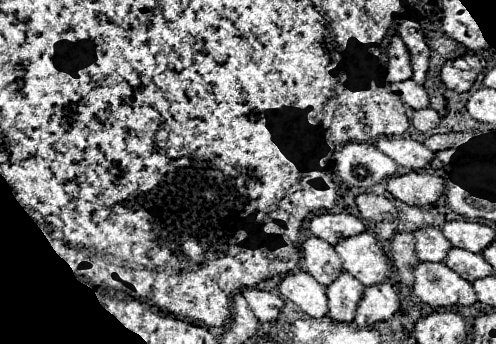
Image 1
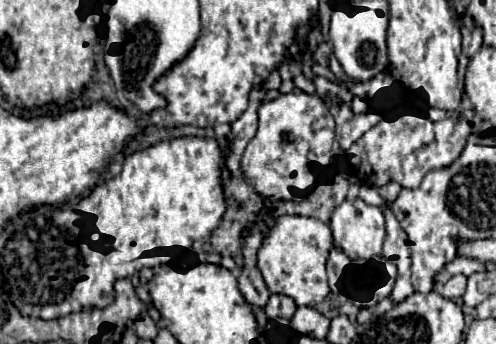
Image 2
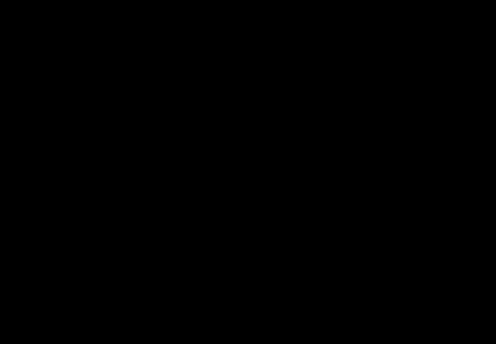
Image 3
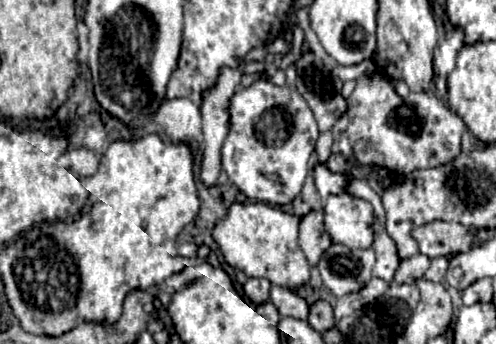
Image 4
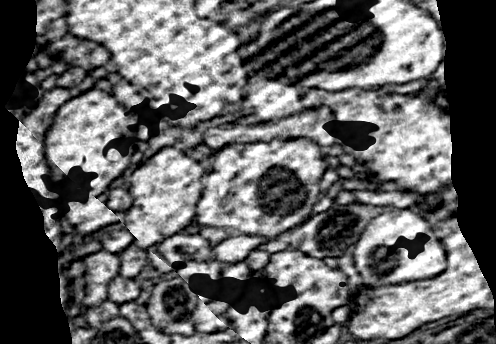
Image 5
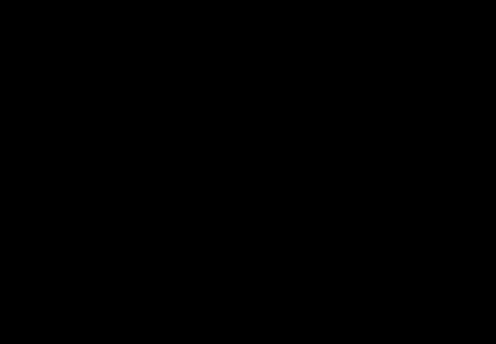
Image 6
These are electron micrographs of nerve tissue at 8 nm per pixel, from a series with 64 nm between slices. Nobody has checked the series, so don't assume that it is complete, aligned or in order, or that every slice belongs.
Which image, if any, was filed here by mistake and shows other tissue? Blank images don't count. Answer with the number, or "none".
1

